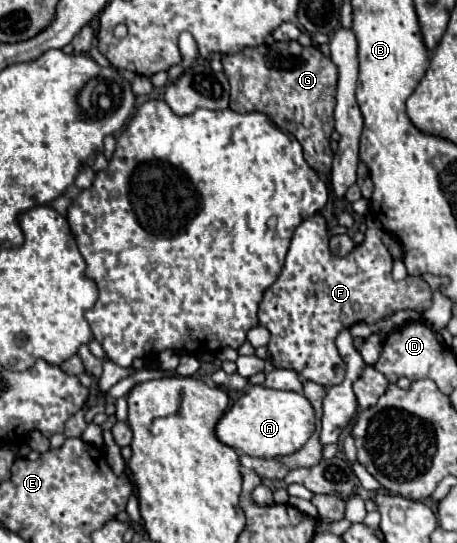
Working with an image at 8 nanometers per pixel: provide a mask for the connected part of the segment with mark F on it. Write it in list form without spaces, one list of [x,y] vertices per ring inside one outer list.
[[[315,214],[297,226],[287,260],[277,282],[265,292],[259,304],[259,324],[271,332],[269,362],[275,368],[297,370],[305,380],[333,386],[343,380],[345,364],[335,348],[335,336],[355,322],[373,324],[379,318],[401,310],[427,310],[431,288],[415,276],[395,282],[391,276],[393,258],[381,242],[383,228],[377,220],[367,220],[365,242],[355,246],[345,258],[329,252],[329,232],[323,216]]]

